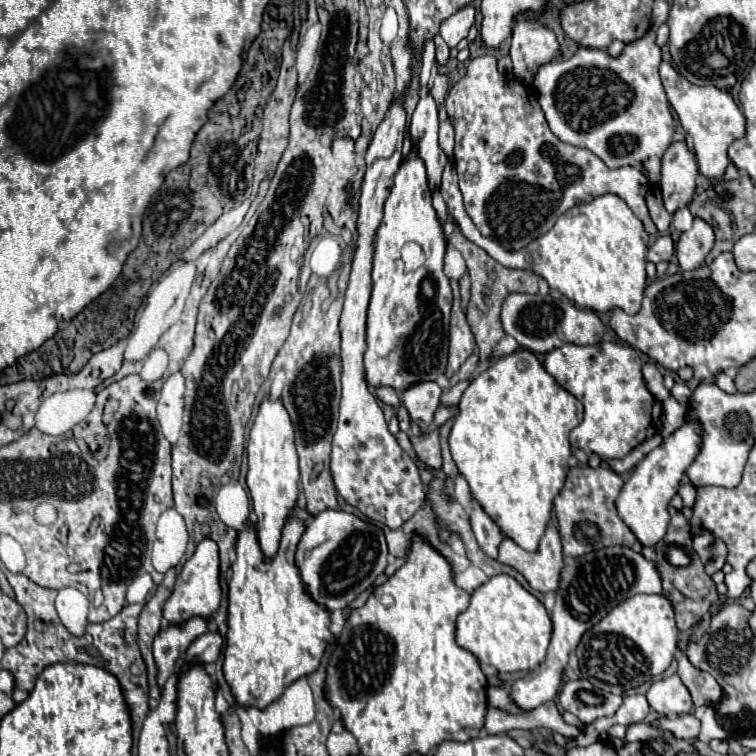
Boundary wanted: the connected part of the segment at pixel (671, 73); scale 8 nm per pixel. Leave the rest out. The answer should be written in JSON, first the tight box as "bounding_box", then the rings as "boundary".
{"bounding_box":[660,63,744,179],"boundary":[[[670,63],[660,65],[660,77],[662,77],[662,85],[666,89],[668,101],[670,101],[672,109],[676,111],[684,131],[694,139],[694,153],[698,157],[700,173],[708,179],[722,179],[724,169],[730,163],[726,149],[732,141],[736,141],[744,135],[744,115],[742,115],[740,107],[736,105],[732,95],[724,89],[700,87],[700,85],[688,83],[688,79],[684,79],[678,71],[674,71],[674,67]]]}

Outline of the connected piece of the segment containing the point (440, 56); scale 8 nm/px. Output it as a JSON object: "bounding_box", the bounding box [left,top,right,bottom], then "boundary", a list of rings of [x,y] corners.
{"bounding_box":[434,35,450,65],"boundary":[[[440,35],[434,37],[434,45],[436,45],[436,63],[446,65],[450,59],[450,47],[444,43],[444,39]]]}

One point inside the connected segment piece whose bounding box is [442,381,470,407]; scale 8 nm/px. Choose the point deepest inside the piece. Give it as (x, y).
(452, 396)

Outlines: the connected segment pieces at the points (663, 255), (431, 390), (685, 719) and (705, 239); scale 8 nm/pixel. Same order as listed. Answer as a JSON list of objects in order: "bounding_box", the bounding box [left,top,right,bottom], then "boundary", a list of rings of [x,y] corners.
[{"bounding_box":[646,235,674,263],"boundary":[[[662,235],[654,241],[654,245],[648,247],[646,259],[650,263],[660,263],[660,261],[670,261],[672,255],[674,255],[674,241],[668,235]]]},{"bounding_box":[402,381,442,433],"boundary":[[[436,381],[428,383],[414,383],[408,387],[408,391],[402,391],[402,403],[406,405],[412,421],[420,425],[420,429],[426,433],[432,425],[432,415],[440,407],[440,395],[442,389]]]},{"bounding_box":[652,715,700,739],"boundary":[[[670,715],[670,717],[660,717],[652,723],[656,729],[662,733],[670,733],[676,739],[696,739],[700,731],[700,721],[692,715]]]},{"bounding_box":[676,217,714,271],"boundary":[[[696,217],[692,229],[684,231],[676,243],[676,257],[680,267],[686,271],[700,267],[706,255],[712,251],[712,247],[714,247],[712,227],[704,219]]]}]

